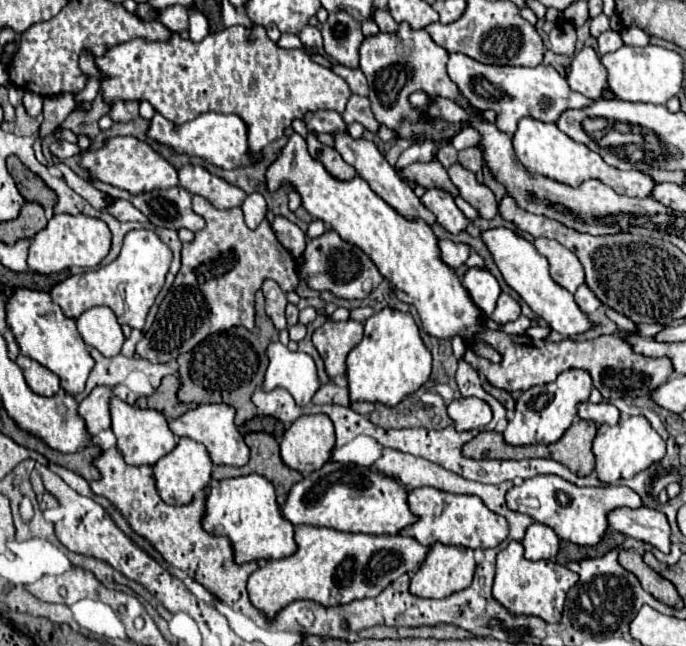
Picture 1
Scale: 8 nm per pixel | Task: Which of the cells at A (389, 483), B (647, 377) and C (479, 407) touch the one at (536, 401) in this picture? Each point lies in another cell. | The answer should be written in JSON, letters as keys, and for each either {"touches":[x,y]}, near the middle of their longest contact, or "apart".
{"A":"apart","B":{"touches":[561,373]},"C":"apart"}

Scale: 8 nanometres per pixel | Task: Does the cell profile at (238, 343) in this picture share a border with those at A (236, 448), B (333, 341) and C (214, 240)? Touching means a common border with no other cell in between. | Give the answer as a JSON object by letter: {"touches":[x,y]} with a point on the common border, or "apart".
{"A":{"touches":[217,402]},"B":"apart","C":{"touches":[228,328]}}

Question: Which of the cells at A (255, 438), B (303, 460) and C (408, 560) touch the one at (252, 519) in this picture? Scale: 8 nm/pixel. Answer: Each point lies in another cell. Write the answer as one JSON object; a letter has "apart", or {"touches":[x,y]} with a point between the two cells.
{"A":{"touches":[262,477]},"B":"apart","C":{"touches":[289,555]}}

